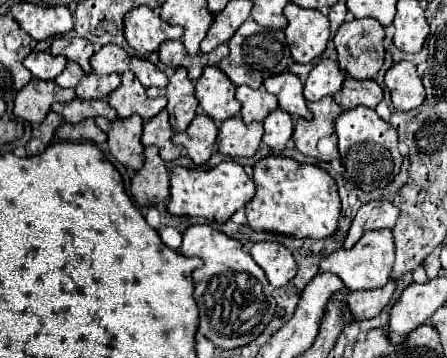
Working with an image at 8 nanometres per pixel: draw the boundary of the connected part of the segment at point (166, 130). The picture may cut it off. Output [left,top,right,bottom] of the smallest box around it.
[142,109,180,161]

